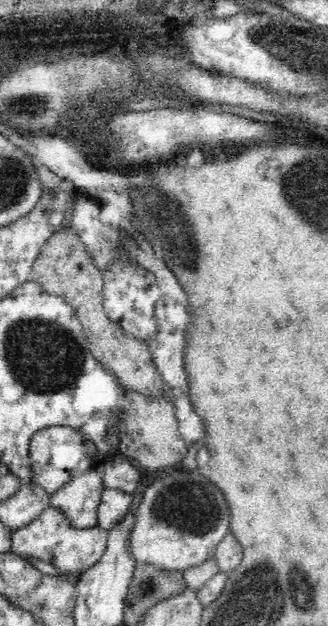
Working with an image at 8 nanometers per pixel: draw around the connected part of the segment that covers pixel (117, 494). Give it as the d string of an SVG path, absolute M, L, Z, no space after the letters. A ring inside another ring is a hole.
M107 488L101 503L99 526L107 530L117 529L129 515L133 503L135 495L120 489Z

